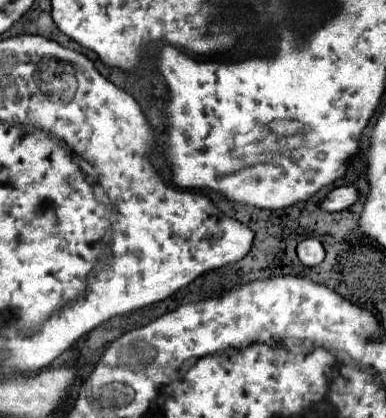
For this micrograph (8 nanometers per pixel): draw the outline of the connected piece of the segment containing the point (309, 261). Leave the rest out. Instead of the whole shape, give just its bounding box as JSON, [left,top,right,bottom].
[298,237,324,265]

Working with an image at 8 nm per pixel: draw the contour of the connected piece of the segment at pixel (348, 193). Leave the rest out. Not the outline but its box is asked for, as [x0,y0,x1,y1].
[320,185,358,213]

